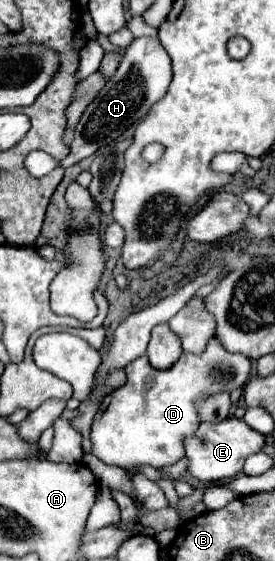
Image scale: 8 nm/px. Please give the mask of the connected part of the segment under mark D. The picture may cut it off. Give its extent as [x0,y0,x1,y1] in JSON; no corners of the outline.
[91,338,253,468]

